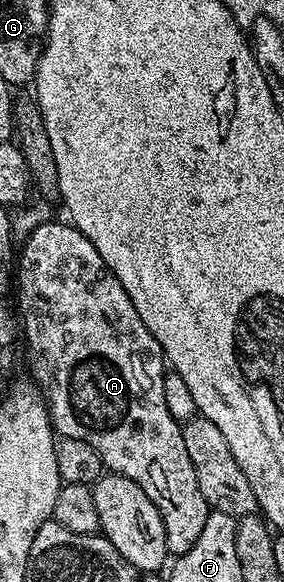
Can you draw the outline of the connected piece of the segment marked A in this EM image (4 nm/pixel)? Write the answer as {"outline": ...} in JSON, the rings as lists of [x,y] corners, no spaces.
{"outline":[[[50,219],[43,220],[41,225],[37,225],[36,228],[29,230],[29,232],[25,234],[26,242],[24,242],[23,245],[21,242],[20,248],[16,253],[16,297],[18,293],[18,309],[16,305],[16,313],[20,318],[20,333],[24,341],[26,337],[30,365],[34,368],[34,374],[32,374],[33,380],[36,382],[38,388],[41,389],[42,396],[46,398],[46,407],[50,410],[50,424],[53,425],[55,434],[57,434],[59,438],[67,437],[68,439],[80,439],[84,443],[88,443],[88,447],[92,447],[96,451],[96,455],[100,455],[103,466],[105,466],[109,472],[119,473],[122,477],[132,479],[132,483],[136,483],[136,487],[140,487],[140,491],[144,491],[144,495],[148,495],[148,499],[152,499],[152,503],[156,503],[156,511],[160,511],[160,519],[164,519],[164,539],[166,540],[167,554],[173,555],[175,558],[183,557],[185,553],[192,551],[196,539],[200,539],[200,531],[204,531],[204,523],[208,523],[208,515],[212,510],[204,499],[204,494],[200,492],[200,483],[196,483],[196,470],[192,468],[192,459],[188,459],[188,450],[184,448],[182,425],[176,419],[172,419],[172,415],[168,411],[168,403],[164,403],[164,379],[167,375],[167,362],[164,360],[164,354],[160,347],[160,343],[152,335],[152,331],[148,331],[148,327],[144,327],[144,319],[140,319],[140,315],[136,315],[136,307],[132,307],[132,299],[128,299],[128,291],[124,291],[124,287],[120,287],[120,279],[116,279],[116,275],[112,275],[112,271],[104,263],[104,259],[100,259],[100,251],[96,251],[96,247],[92,247],[92,243],[73,223],[67,223],[65,220],[63,221],[64,222],[50,221]]]}

